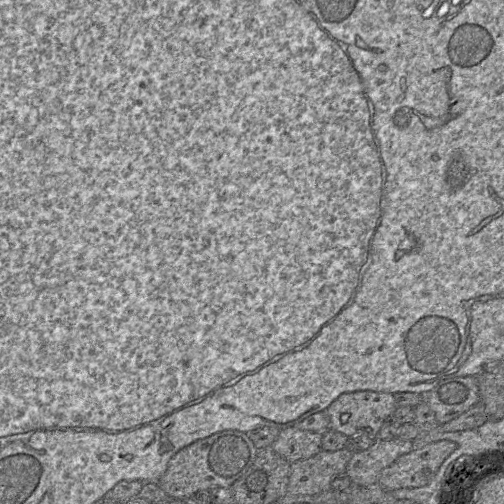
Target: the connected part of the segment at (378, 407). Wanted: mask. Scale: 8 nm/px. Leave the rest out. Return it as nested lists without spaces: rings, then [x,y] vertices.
[[[370,390],[341,394],[326,412],[329,430],[347,437],[368,435],[378,437],[384,421],[394,414],[396,402],[392,393]]]

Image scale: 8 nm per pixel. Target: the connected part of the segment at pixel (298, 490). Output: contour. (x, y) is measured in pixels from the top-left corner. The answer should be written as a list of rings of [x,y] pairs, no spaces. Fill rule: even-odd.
[[[348,448],[336,451],[321,450],[316,455],[290,465],[287,492],[289,495],[314,495],[331,489],[331,482],[337,475],[345,473],[353,452]]]

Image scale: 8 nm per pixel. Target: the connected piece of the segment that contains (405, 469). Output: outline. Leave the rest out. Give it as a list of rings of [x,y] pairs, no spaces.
[[[449,440],[416,446],[386,467],[377,484],[388,491],[427,485],[456,448],[457,444]]]

